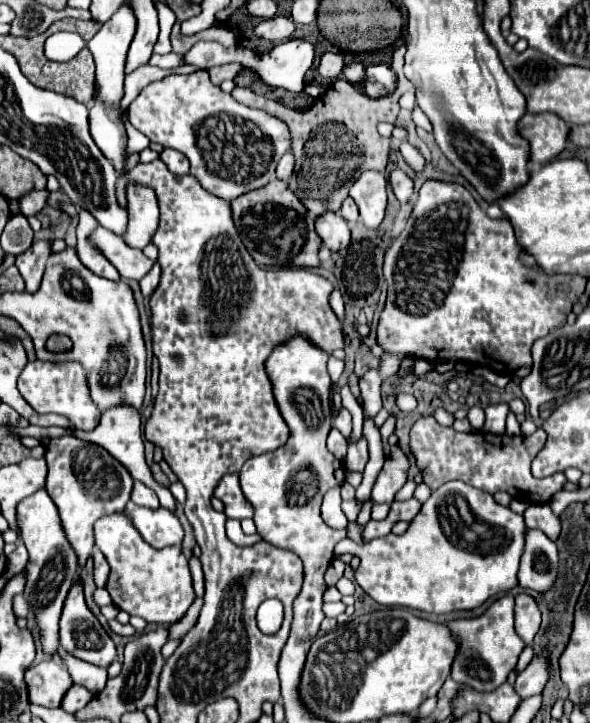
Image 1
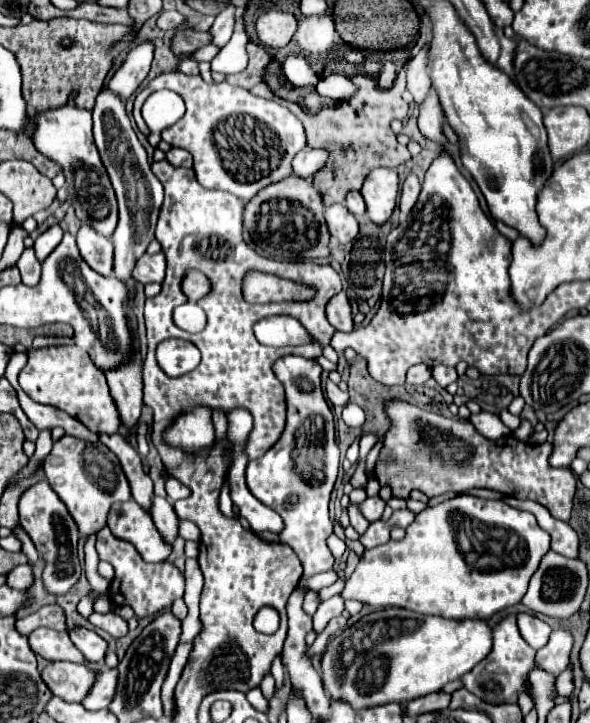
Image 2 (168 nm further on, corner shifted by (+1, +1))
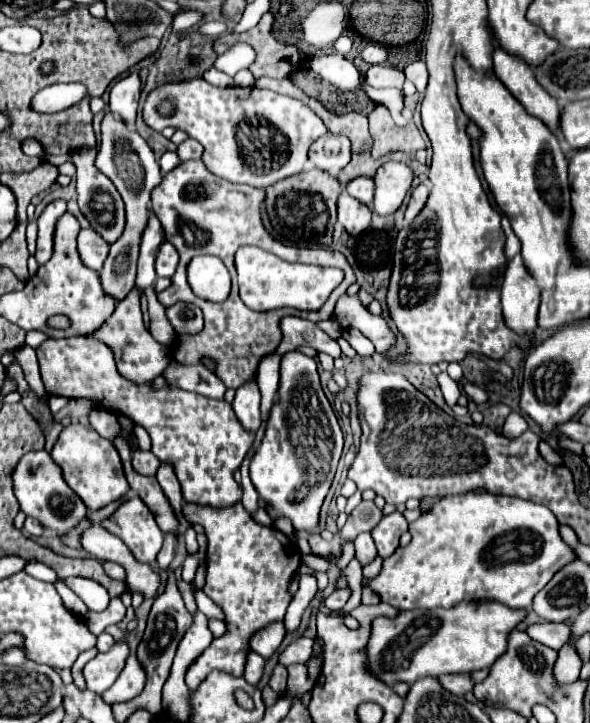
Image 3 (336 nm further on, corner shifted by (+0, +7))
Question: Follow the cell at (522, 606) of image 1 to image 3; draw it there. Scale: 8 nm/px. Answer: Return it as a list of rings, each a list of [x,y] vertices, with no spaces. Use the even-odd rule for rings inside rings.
[[[543,621],[543,623],[529,625],[527,635],[531,635],[535,641],[539,641],[539,643],[551,647],[551,649],[561,649],[567,643],[569,627],[567,627],[567,623]]]

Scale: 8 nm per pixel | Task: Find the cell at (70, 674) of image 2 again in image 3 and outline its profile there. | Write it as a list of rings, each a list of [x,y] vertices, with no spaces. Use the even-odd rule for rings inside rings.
[[[115,643],[107,653],[97,653],[97,657],[83,667],[87,689],[93,693],[103,693],[117,679],[127,655],[129,647],[125,643]]]

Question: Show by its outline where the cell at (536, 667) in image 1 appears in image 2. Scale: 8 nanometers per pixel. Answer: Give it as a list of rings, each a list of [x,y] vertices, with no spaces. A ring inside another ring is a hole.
[[[554,631],[548,645],[538,649],[536,665],[544,667],[552,675],[560,675],[570,663],[570,651],[574,647],[574,637],[570,631]]]

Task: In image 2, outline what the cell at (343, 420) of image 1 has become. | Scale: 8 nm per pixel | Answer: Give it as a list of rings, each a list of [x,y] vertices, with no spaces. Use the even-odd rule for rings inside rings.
[[[330,379],[326,381],[327,397],[334,406],[345,406],[348,402],[348,392],[342,391],[335,383]]]

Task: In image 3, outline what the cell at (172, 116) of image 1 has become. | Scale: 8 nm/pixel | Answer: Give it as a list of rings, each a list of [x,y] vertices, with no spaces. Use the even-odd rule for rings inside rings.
[[[201,77],[155,87],[145,99],[143,121],[155,131],[163,131],[165,127],[185,131],[205,147],[201,159],[213,175],[259,189],[301,173],[309,145],[327,133],[323,121],[297,99],[259,87],[215,87]],[[167,97],[175,99],[177,109],[173,117],[163,119],[157,113],[157,105]]]

